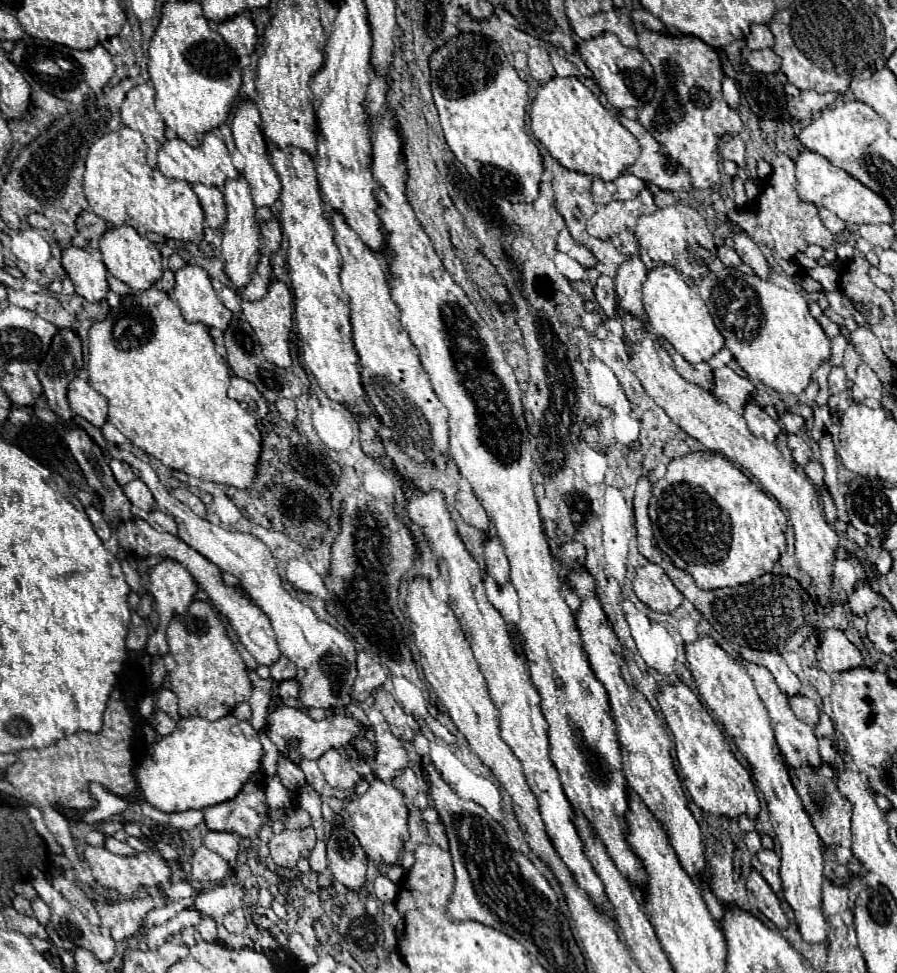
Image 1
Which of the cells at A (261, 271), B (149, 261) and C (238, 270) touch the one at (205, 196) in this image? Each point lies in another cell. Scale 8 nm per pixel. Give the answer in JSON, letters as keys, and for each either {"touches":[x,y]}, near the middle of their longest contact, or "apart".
{"A":"apart","B":"apart","C":{"touches":[225,208]}}

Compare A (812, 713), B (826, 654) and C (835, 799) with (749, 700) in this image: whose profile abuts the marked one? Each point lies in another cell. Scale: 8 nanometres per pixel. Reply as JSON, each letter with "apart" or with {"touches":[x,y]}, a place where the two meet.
{"A":"apart","B":"apart","C":{"touches":[804,808]}}

